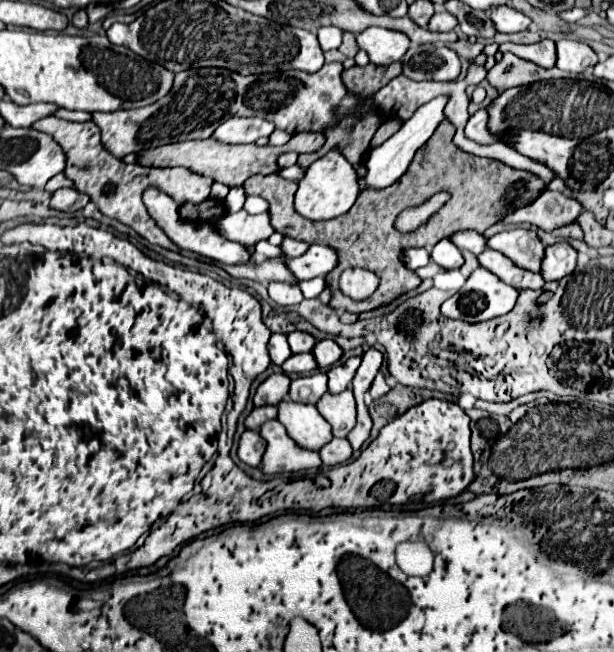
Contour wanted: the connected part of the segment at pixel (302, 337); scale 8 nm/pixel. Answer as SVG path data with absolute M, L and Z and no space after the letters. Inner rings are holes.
M292 331L288 335L288 343L290 343L290 349L292 353L304 353L304 351L310 351L314 347L314 337L310 333L304 333L304 331Z

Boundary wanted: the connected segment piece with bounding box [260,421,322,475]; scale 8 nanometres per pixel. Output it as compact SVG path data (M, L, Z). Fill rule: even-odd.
M278 421L264 423L260 427L260 437L264 437L266 441L266 451L262 457L262 473L266 475L300 471L322 465L318 453L300 449L292 439L288 439L286 429Z

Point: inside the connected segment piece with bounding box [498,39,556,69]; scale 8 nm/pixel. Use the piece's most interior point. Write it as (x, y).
(543, 54)

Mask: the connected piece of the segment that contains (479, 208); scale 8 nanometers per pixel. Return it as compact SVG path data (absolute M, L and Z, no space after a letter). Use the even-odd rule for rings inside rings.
M444 121L436 129L432 139L422 149L416 151L414 161L408 167L408 173L404 173L404 177L396 185L380 191L360 193L352 209L336 219L310 221L300 217L294 209L296 185L278 175L254 175L244 183L244 189L248 195L260 195L270 203L270 223L284 237L288 235L304 243L322 243L338 249L340 265L326 277L326 285L332 293L332 299L330 299L332 309L350 311L350 313L370 311L374 307L390 303L394 297L410 289L416 289L420 285L420 279L414 275L414 271L406 269L404 263L400 261L400 249L432 247L436 245L436 241L446 239L454 231L462 231L462 229L474 229L478 233L484 233L490 225L498 223L506 213L532 203L538 197L538 191L544 187L540 177L536 177L530 171L512 169L496 159L464 153L452 141L454 131L456 131L454 125L450 121ZM424 151L430 151L430 157ZM436 191L448 191L452 193L452 199L436 215L432 215L430 221L424 223L418 231L410 235L398 233L394 229L396 215L410 205L418 205L426 201ZM350 267L368 269L380 279L378 289L366 301L360 301L360 303L350 301L346 295L338 291L338 277L344 269L350 269Z

